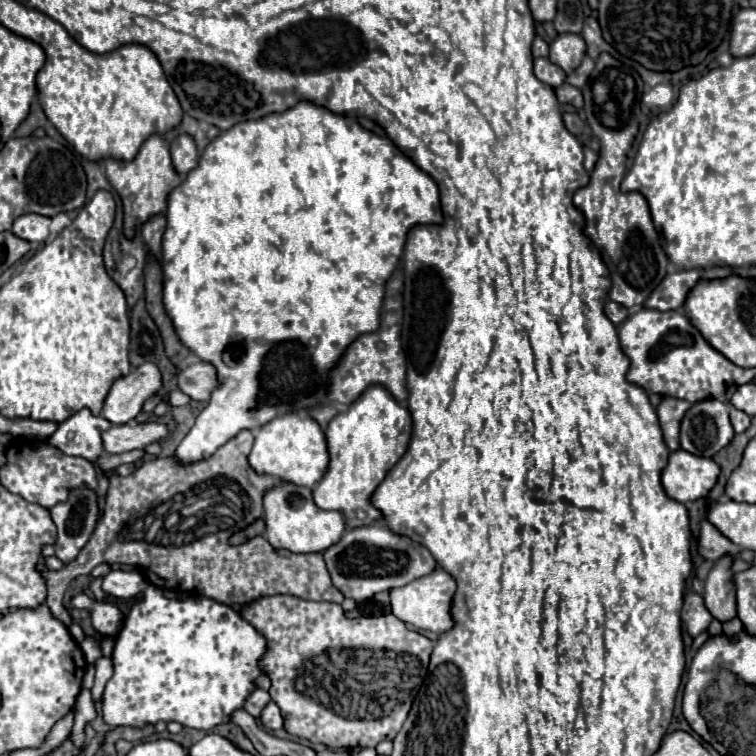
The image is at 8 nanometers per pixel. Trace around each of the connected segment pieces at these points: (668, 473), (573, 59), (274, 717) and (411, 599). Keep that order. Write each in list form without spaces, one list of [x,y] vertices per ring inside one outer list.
[[[676,450],[670,454],[668,466],[662,472],[662,486],[670,498],[678,502],[692,502],[708,496],[718,474],[720,466],[712,458]]]
[[[560,34],[550,44],[550,62],[560,66],[566,74],[574,72],[586,54],[586,44],[578,34]]]
[[[270,702],[264,710],[262,710],[262,716],[260,716],[260,722],[270,728],[270,730],[278,730],[278,728],[284,728],[284,718],[278,710],[278,706],[274,702]]]
[[[434,570],[428,576],[422,576],[402,588],[390,590],[390,604],[392,604],[392,614],[400,618],[402,622],[408,622],[416,628],[422,630],[432,630],[432,632],[446,632],[450,626],[454,626],[454,618],[450,618],[450,602],[454,600],[454,578],[446,574],[446,570]]]

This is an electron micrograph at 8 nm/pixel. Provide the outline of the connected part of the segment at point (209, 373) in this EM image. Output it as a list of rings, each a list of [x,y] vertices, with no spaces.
[[[206,362],[192,364],[178,374],[178,388],[198,402],[208,402],[216,386],[218,386],[216,370],[212,364],[206,364]]]

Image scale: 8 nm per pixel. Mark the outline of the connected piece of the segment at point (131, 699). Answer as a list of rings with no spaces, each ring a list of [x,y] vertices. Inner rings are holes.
[[[148,586],[144,598],[132,606],[120,632],[114,636],[114,676],[102,694],[102,718],[112,728],[144,728],[158,722],[180,722],[182,726],[208,732],[218,724],[230,722],[232,714],[244,708],[246,698],[256,688],[256,678],[262,674],[260,660],[266,650],[268,644],[264,636],[232,606],[206,596],[170,600],[160,588]]]

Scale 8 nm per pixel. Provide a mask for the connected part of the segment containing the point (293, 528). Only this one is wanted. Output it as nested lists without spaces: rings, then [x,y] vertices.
[[[280,484],[264,496],[266,540],[276,550],[290,550],[294,554],[314,554],[328,550],[346,532],[340,512],[328,512],[314,504],[312,490],[296,484]]]

